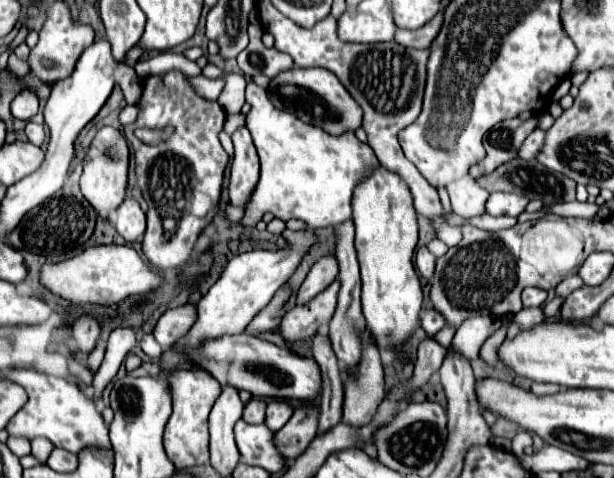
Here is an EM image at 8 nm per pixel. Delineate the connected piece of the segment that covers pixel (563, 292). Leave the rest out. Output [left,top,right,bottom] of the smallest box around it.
[556,275,584,297]

